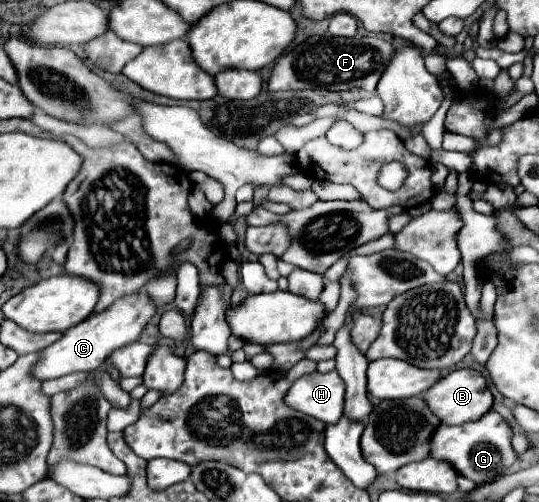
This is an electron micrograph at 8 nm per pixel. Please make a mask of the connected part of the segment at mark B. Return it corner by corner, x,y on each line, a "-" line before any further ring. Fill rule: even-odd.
459,368
459,370
453,370
451,374
447,374
447,376
439,378
429,390
425,390
421,394
421,398
425,398
427,408
441,420
441,424
447,424
447,426
457,426
457,424
477,420
493,404
493,396
487,390
483,374
473,370
473,368

